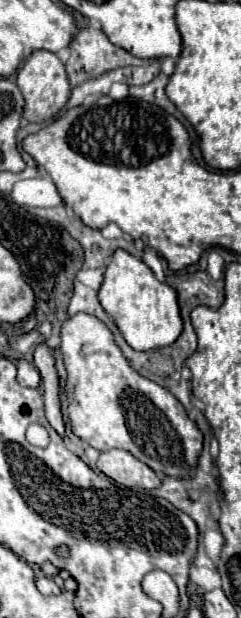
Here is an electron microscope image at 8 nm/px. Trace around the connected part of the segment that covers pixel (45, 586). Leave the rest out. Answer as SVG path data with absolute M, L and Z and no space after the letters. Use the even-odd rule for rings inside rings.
M40 576L40 578L36 580L36 586L38 586L38 590L40 590L42 594L60 594L60 588L58 588L56 582L54 582L52 578L48 578L48 576Z

